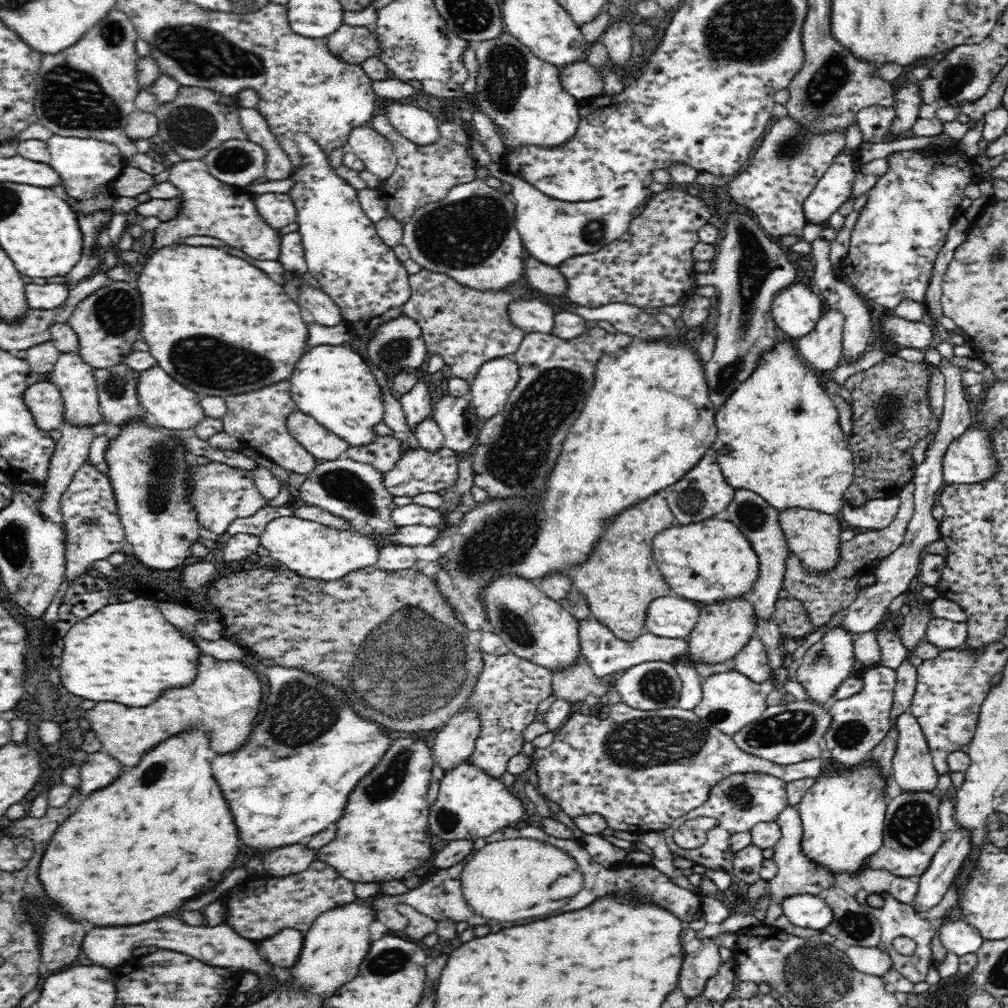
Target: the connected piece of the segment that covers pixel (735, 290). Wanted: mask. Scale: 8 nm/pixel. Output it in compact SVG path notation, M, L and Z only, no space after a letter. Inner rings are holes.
M742 206L728 213L724 220L724 237L718 253L713 258L714 270L697 275L697 286L714 286L719 293L718 320L714 336L714 350L710 361L705 364L704 376L709 388L710 400L715 408L720 408L728 396L758 368L764 353L769 353L780 339L780 332L773 320L771 306L774 297L785 288L798 282L803 274L800 268L788 262L786 254L768 237L755 217Z

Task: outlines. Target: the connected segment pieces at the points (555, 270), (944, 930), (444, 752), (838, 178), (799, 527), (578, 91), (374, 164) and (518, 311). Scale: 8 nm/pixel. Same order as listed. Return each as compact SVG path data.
M530 256L525 258L524 264L523 275L532 288L561 300L566 298L568 283L558 267L548 266Z
M946 917L935 924L940 940L948 952L955 953L958 957L977 952L985 941L982 935L966 920L946 921Z
M476 711L454 715L434 738L433 757L444 774L469 760L480 732Z
M842 150L803 204L808 222L812 224L828 222L840 205L848 200L854 190L857 167L859 165L856 150L853 153Z
M800 507L789 508L779 513L779 524L791 555L800 560L801 566L807 574L826 574L826 572L832 572L840 564L840 546L842 544L840 534L843 530L836 515Z
M586 61L572 63L560 72L562 89L572 95L578 104L598 97L603 91L603 78L599 70Z
M364 125L352 128L346 150L352 151L379 180L386 180L397 167L398 155L393 144L374 127Z
M520 299L510 303L509 315L512 324L526 333L550 334L556 324L558 313L552 306L537 299Z

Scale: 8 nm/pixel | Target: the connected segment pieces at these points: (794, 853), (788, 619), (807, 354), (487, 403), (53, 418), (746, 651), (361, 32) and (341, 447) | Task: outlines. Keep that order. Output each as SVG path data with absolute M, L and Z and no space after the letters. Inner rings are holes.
M788 806L786 810L780 813L780 816L778 816L776 821L781 830L781 837L772 850L772 858L778 865L778 872L772 880L767 881L766 888L764 888L764 894L763 896L760 896L760 898L752 899L748 898L747 895L745 896L740 893L740 898L737 901L737 904L732 907L731 911L728 911L729 915L748 914L748 916L752 916L752 914L758 910L756 906L758 901L762 898L768 897L773 900L773 902L781 903L783 900L786 900L791 896L803 894L814 895L821 890L826 890L826 888L835 886L837 879L834 879L826 869L818 867L816 863L810 861L810 859L802 853L802 849L800 849L802 823L800 822L798 810Z
M793 597L779 598L772 614L772 619L777 622L782 636L793 637L799 640L815 632L805 607Z
M829 309L812 332L794 340L800 358L822 375L832 373L843 358L843 325L844 315Z
M496 357L485 362L469 381L469 400L482 422L502 412L518 382L518 365L512 357Z
M38 381L24 390L22 399L38 429L49 432L63 425L64 401L54 383Z
M753 635L737 656L734 656L733 665L734 671L754 682L764 682L772 672L766 647L757 635Z
M342 23L336 32L327 36L328 49L348 64L361 64L364 60L379 56L382 49L377 34L369 27L355 27Z
M296 410L288 416L287 427L298 443L318 460L336 460L350 446L302 411Z

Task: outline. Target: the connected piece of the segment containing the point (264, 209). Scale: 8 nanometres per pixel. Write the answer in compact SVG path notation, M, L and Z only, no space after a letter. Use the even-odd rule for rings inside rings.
M261 194L254 198L256 211L264 223L272 229L281 229L297 222L294 201L287 194Z

